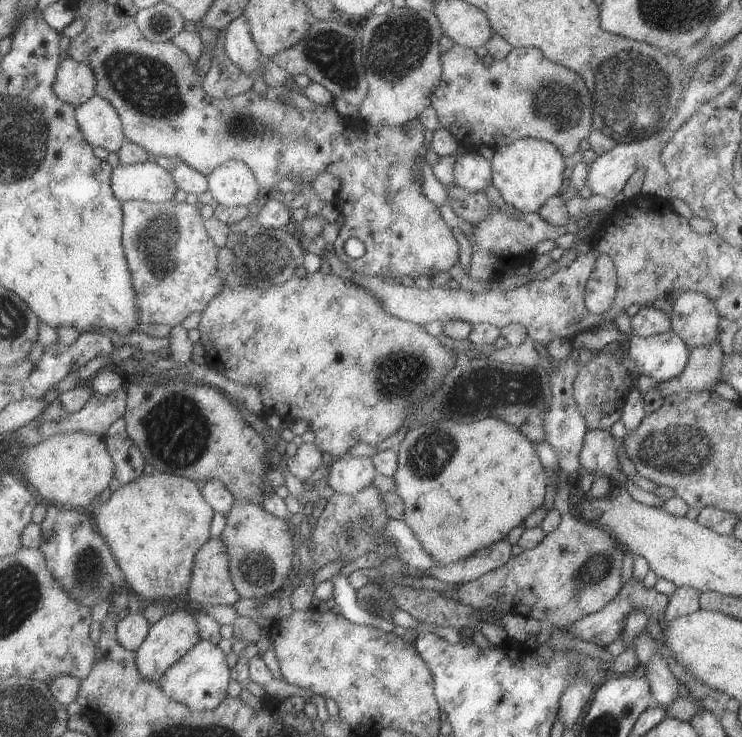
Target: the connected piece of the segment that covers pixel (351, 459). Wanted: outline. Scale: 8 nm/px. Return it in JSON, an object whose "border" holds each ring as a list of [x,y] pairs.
{"border":[[[343,456],[330,460],[327,471],[328,486],[331,486],[335,493],[352,496],[372,485],[377,473],[372,459],[368,456]]]}

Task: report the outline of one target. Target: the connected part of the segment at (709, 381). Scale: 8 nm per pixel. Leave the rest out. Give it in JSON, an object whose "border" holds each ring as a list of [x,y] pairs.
{"border":[[[714,342],[710,346],[693,347],[689,354],[688,364],[682,374],[674,379],[658,383],[658,390],[664,395],[681,390],[714,391],[716,384],[722,381],[722,358],[724,358],[724,352],[722,352],[719,342]]]}

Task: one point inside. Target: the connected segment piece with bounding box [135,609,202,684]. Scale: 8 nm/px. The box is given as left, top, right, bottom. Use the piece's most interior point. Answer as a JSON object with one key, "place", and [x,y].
{"place":[176,633]}

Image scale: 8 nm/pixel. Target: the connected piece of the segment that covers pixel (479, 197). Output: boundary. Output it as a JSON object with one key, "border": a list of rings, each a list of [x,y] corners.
{"border":[[[452,184],[446,190],[448,192],[446,205],[450,206],[464,222],[468,221],[471,225],[478,224],[490,214],[492,203],[484,191],[470,192],[458,184]]]}

